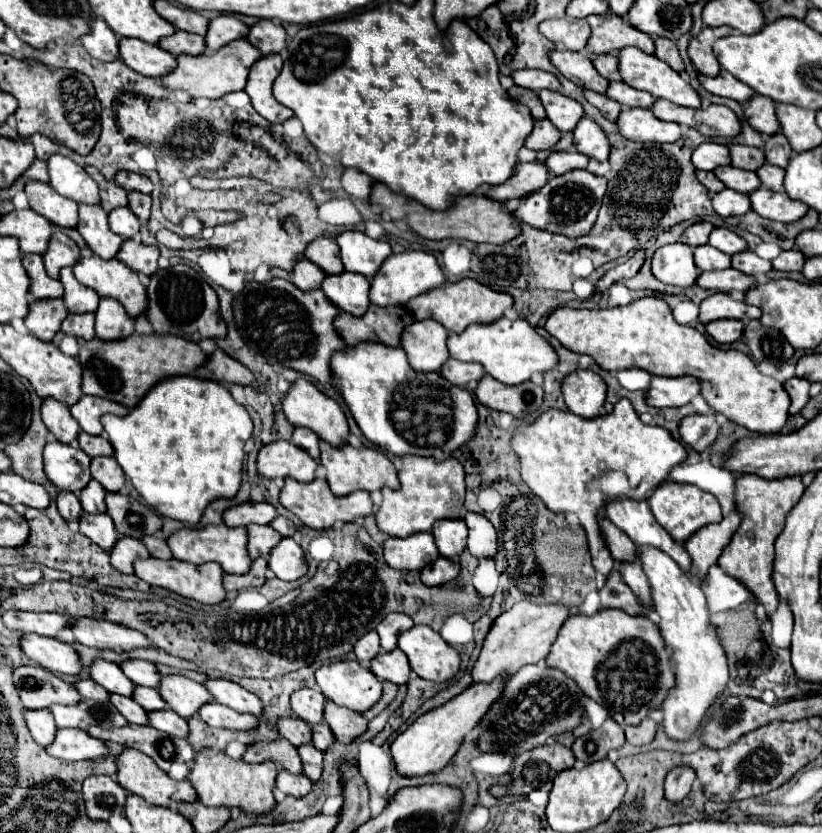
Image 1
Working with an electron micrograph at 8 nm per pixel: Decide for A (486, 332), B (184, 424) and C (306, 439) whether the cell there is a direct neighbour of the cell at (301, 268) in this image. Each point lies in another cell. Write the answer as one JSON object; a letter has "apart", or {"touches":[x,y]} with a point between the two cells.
{"A":"apart","B":"apart","C":"apart"}

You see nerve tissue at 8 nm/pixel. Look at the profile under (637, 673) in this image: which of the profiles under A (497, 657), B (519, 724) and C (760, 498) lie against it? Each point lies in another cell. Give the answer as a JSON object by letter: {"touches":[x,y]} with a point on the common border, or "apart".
{"A":{"touches":[555,638]},"B":{"touches":[567,675]},"C":"apart"}

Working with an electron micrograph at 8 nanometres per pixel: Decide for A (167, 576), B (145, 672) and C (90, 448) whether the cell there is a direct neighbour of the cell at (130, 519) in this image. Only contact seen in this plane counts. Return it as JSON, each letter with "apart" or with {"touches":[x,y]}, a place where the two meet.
{"A":"apart","B":"apart","C":"apart"}

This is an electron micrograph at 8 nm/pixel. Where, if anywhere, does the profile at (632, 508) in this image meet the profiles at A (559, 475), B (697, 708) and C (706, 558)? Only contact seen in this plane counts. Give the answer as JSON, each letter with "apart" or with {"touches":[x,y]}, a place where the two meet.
{"A":{"touches":[634,499]},"B":{"touches":[667,555]},"C":{"touches":[689,557]}}

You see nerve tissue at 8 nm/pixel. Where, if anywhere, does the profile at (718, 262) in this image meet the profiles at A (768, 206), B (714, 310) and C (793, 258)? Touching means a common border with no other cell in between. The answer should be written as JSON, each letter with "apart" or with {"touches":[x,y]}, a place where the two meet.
{"A":"apart","B":"apart","C":"apart"}

